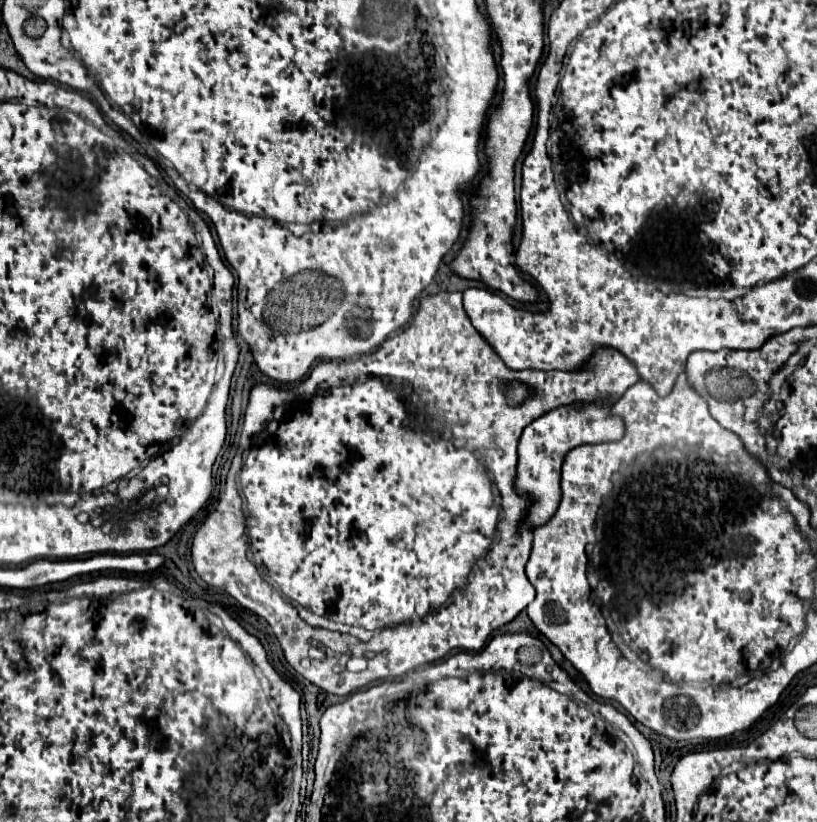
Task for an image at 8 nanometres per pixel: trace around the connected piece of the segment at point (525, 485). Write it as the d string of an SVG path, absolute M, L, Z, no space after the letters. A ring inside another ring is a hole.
M607 401L571 403L567 407L555 407L543 413L523 429L517 445L519 463L515 491L527 497L531 505L519 523L519 531L533 531L555 515L561 501L561 463L571 449L587 443L611 443L623 439L625 423L621 417L611 415L611 407L613 403Z

